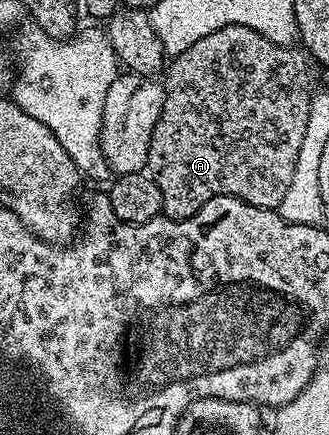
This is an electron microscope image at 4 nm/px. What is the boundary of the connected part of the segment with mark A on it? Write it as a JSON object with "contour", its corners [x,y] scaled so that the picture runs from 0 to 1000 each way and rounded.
{"contour":[[[684,60],[632,83],[620,92],[596,92],[584,110],[547,120],[514,145],[517,182],[502,182],[498,205],[505,228],[498,248],[486,248],[486,276],[474,276],[474,294],[462,294],[462,331],[450,331],[450,368],[444,391],[450,407],[468,416],[474,432],[486,432],[492,453],[492,492],[523,503],[581,501],[632,460],[657,451],[705,451],[742,460],[769,474],[796,474],[809,483],[842,478],[851,460],[863,460],[863,441],[888,423],[888,402],[900,395],[900,359],[912,359],[912,331],[924,326],[930,287],[936,285],[936,257],[942,255],[942,152],[933,126],[915,113],[891,103],[854,106],[778,74],[766,64],[739,60]]]}

